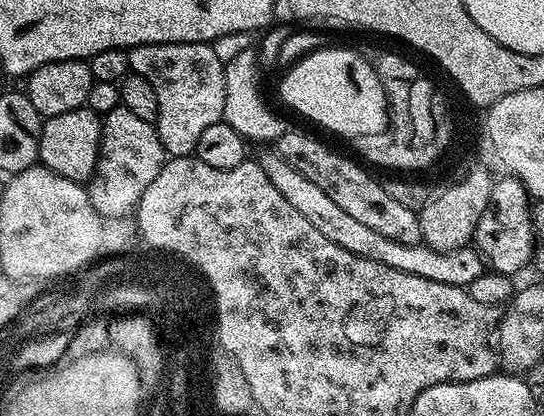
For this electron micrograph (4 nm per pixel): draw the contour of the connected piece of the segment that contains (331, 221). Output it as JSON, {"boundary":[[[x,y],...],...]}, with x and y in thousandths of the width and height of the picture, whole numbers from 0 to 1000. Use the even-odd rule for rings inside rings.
{"boundary":[[[504,356],[478,361],[483,363],[472,373],[476,401],[487,413],[487,423],[494,423],[509,462],[517,462],[517,471],[524,471],[524,481],[531,481],[531,490],[539,490],[539,500],[546,500],[546,510],[553,510],[553,519],[561,519],[561,529],[568,529],[568,538],[575,538],[575,548],[590,558],[590,567],[612,577],[612,587],[634,596],[634,606],[649,606],[671,625],[686,625],[693,635],[708,635],[715,644],[730,644],[737,654],[752,654],[759,663],[774,663],[781,673],[803,673],[803,683],[827,688],[857,692],[862,683],[869,683],[869,673],[877,673],[877,663],[892,656],[890,613],[875,601],[871,589],[833,596],[833,606],[803,606],[803,596],[789,596],[778,589],[776,579],[737,587],[730,577],[715,577],[711,567],[700,567],[700,558],[686,558],[678,538],[664,538],[664,529],[642,519],[634,500],[612,490],[612,481],[605,481],[605,471],[597,471],[597,462],[590,462],[590,452],[575,442],[575,433],[568,433],[568,423],[546,413],[546,404],[526,389],[511,361]]]}

